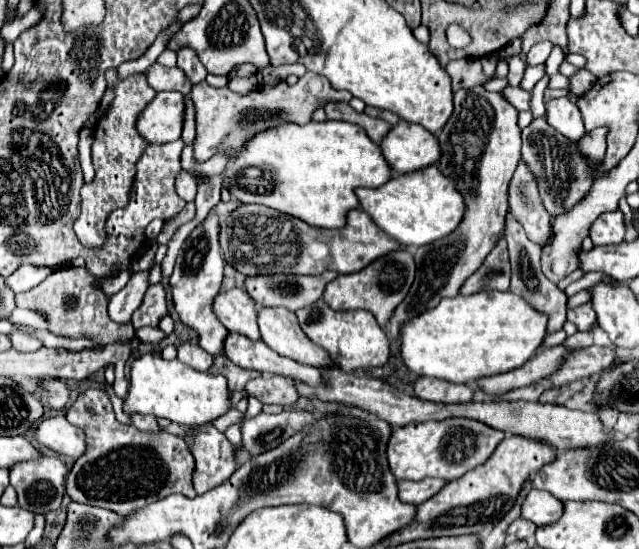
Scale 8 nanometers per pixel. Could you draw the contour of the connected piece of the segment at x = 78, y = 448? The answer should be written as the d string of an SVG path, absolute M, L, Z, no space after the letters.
M63 414L43 420L35 432L35 438L39 444L51 448L57 454L65 454L73 460L77 460L87 450L85 432L79 426L67 422Z

